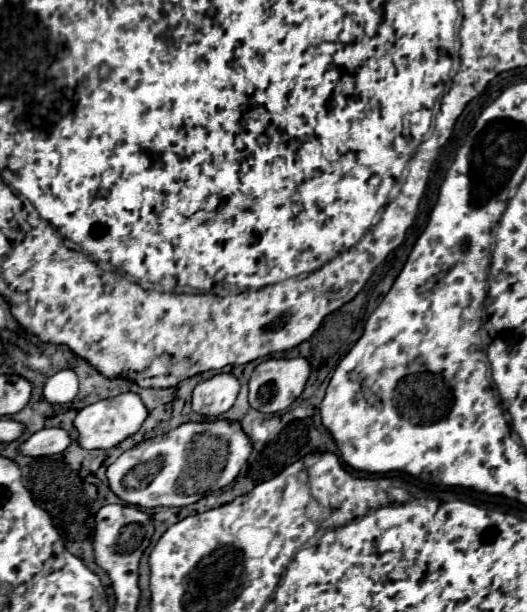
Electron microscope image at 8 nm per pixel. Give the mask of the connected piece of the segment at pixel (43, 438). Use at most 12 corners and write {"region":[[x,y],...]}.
{"region":[[62,428],[34,432],[20,452],[50,456],[64,452],[72,438]]}

